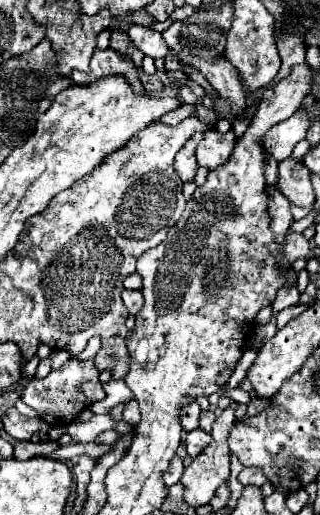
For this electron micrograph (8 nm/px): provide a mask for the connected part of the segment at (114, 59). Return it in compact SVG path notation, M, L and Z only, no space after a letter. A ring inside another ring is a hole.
M113 48L95 50L95 56L91 58L91 72L83 74L79 70L73 70L71 78L75 80L75 84L89 84L89 82L95 82L97 78L103 78L107 74L125 74L137 94L145 92L139 82L139 74L137 74L135 64L127 56L119 54Z

